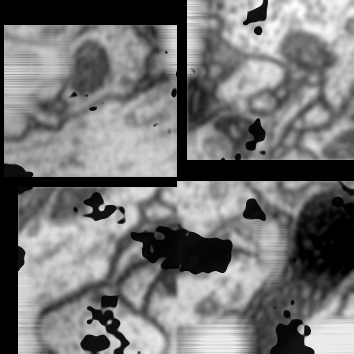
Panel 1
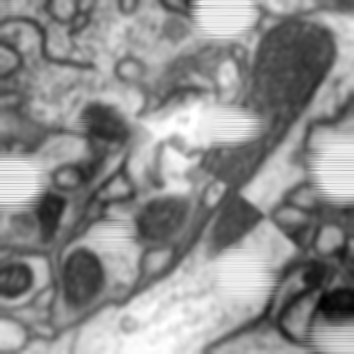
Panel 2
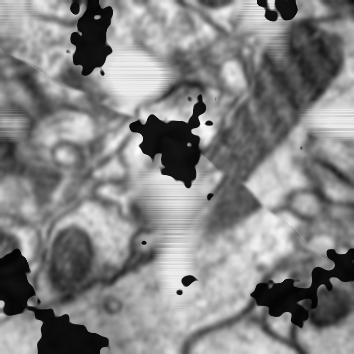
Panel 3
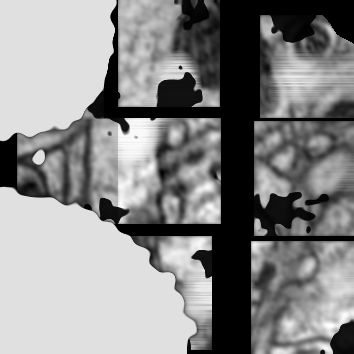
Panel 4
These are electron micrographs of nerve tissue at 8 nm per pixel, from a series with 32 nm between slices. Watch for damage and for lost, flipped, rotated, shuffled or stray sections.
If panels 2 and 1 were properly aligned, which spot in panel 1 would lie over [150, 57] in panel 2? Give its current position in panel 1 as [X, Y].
[193, 215]

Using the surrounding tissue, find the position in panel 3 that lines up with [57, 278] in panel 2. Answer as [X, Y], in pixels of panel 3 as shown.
[46, 252]

